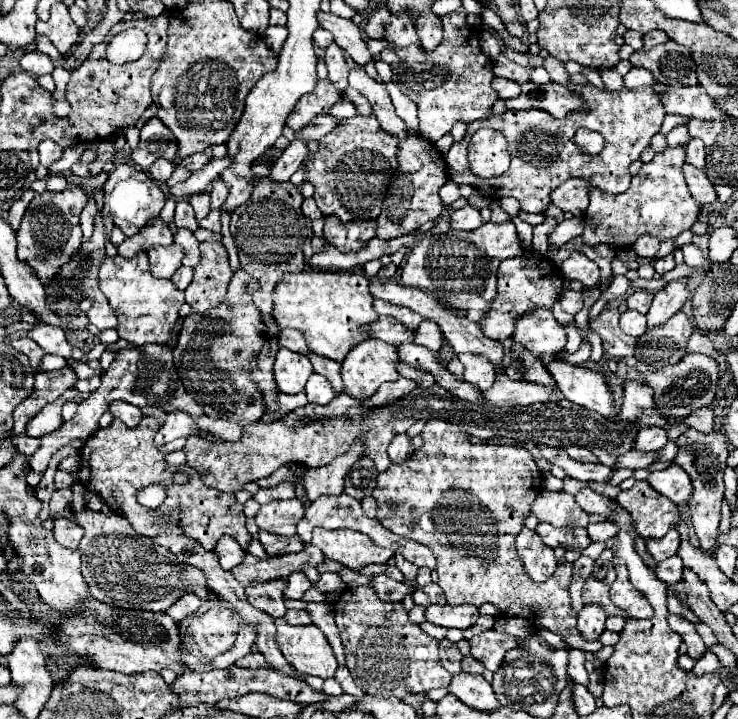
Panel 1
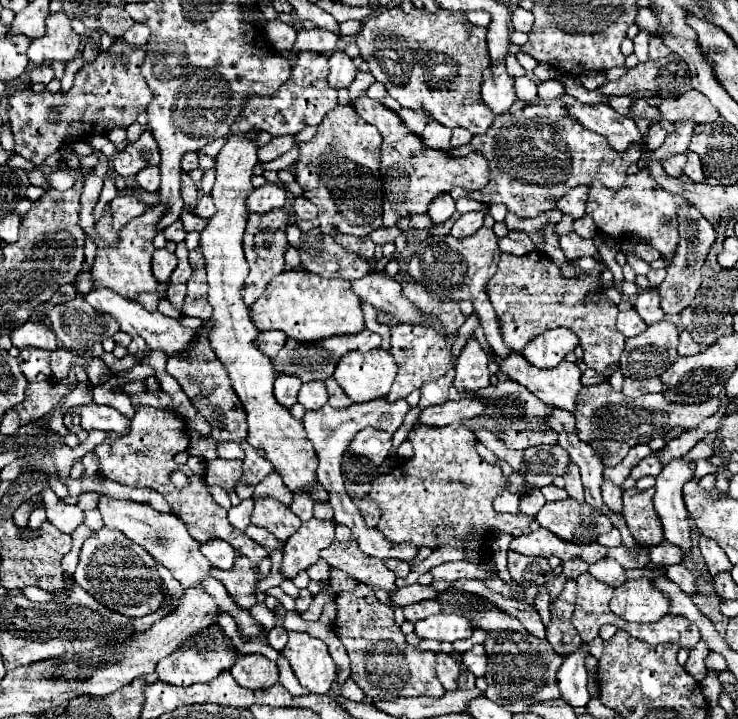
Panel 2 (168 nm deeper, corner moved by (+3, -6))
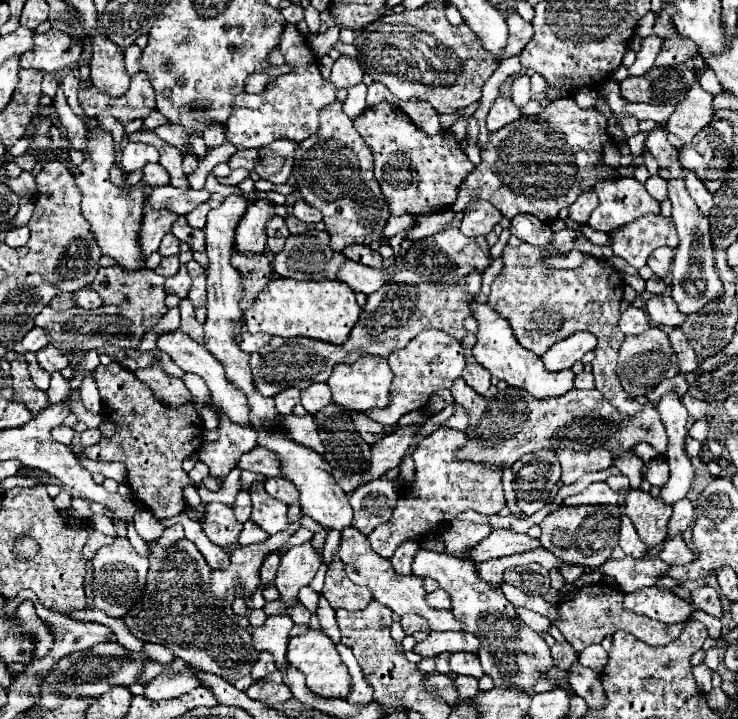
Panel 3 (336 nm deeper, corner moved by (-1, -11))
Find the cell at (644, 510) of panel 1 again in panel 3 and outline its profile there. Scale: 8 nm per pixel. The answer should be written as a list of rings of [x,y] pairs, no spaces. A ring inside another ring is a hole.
[[[638,488],[630,490],[628,498],[624,500],[624,512],[630,516],[640,540],[648,548],[654,548],[664,540],[672,516],[672,506]]]

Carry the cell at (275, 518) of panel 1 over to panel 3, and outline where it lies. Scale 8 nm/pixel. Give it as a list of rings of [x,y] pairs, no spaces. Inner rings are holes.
[[[254,484],[250,490],[252,496],[252,522],[256,522],[270,536],[288,530],[288,506],[280,500],[270,498],[264,492],[264,484]]]

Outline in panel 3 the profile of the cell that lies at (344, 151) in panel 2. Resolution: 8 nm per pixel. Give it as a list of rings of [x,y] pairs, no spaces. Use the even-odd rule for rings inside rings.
[[[330,104],[320,112],[320,128],[312,138],[306,138],[298,144],[296,156],[294,156],[294,180],[302,194],[302,198],[318,208],[324,214],[324,226],[330,232],[332,248],[336,252],[342,252],[348,244],[370,244],[372,240],[382,238],[382,232],[386,228],[386,222],[390,218],[390,212],[386,208],[386,200],[382,196],[380,184],[374,178],[374,156],[364,138],[356,132],[352,126],[352,120],[344,114],[342,104]]]

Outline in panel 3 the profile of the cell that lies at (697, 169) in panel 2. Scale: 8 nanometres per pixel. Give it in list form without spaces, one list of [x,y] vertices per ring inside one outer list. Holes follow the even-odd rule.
[[[688,170],[684,184],[686,184],[688,194],[690,194],[690,196],[694,198],[694,202],[698,204],[700,212],[710,214],[710,210],[712,210],[712,206],[714,206],[714,200],[712,200],[714,196],[708,192],[708,188],[706,188],[706,186],[704,186],[704,182],[702,182],[702,180],[696,176],[696,172]]]

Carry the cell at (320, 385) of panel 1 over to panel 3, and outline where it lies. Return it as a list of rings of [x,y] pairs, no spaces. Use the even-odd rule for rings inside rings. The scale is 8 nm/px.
[[[316,382],[310,384],[306,390],[300,392],[302,396],[302,406],[308,410],[308,414],[316,414],[320,412],[324,406],[332,404],[332,396],[330,396],[330,388],[324,382]]]

